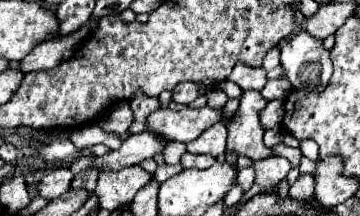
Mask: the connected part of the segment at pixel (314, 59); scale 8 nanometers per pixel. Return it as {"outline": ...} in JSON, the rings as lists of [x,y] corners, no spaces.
{"outline":[[[306,30],[282,44],[282,66],[294,90],[320,92],[332,76],[330,52],[322,40],[310,36]]]}

